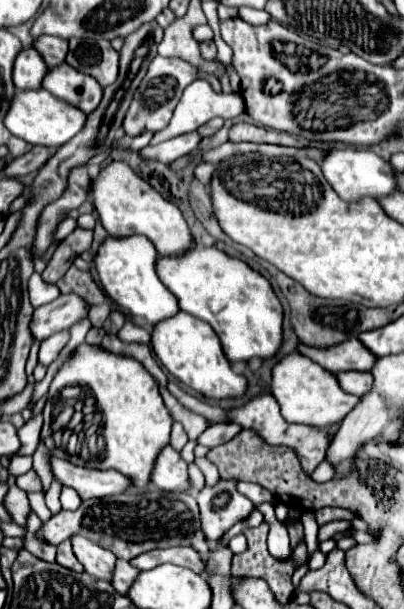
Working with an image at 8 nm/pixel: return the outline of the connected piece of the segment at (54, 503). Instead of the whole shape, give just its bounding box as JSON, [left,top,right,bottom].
[45,481,61,513]

